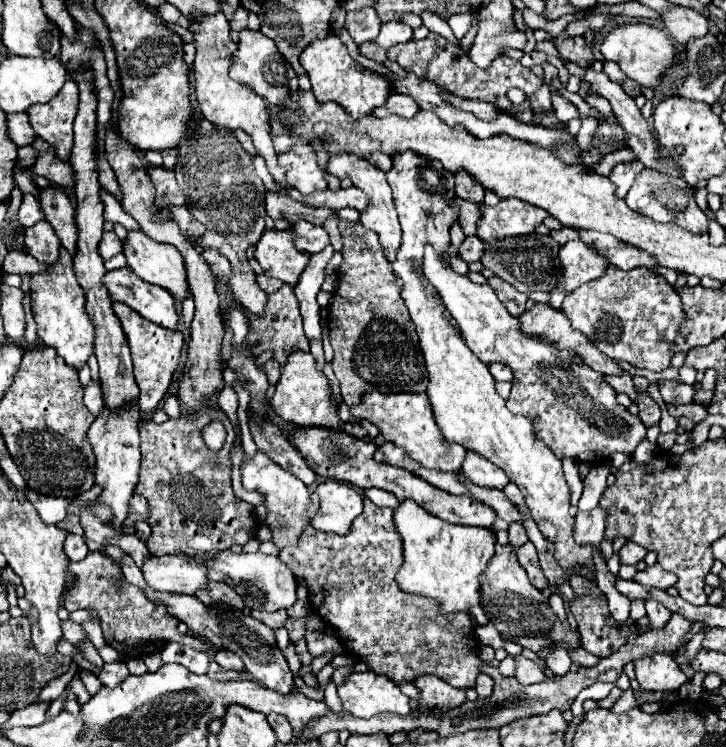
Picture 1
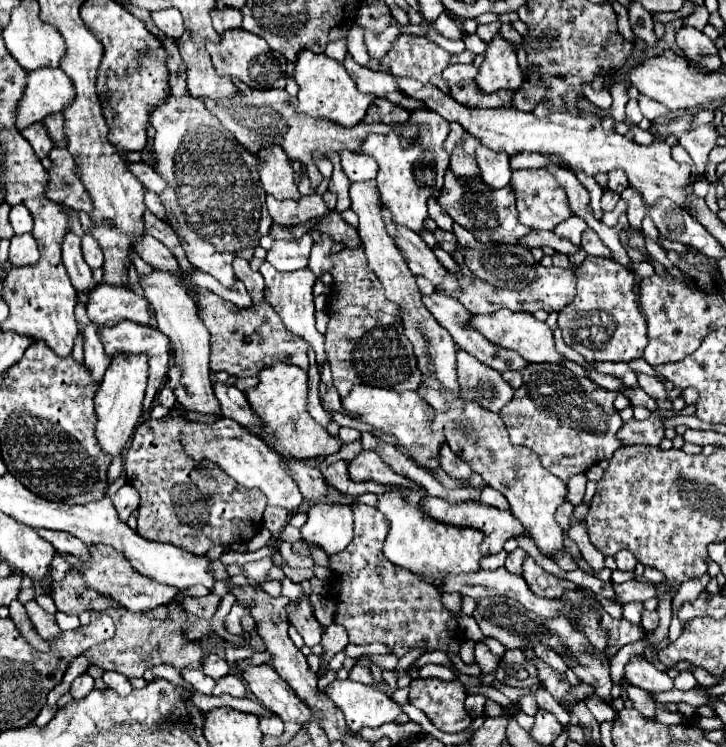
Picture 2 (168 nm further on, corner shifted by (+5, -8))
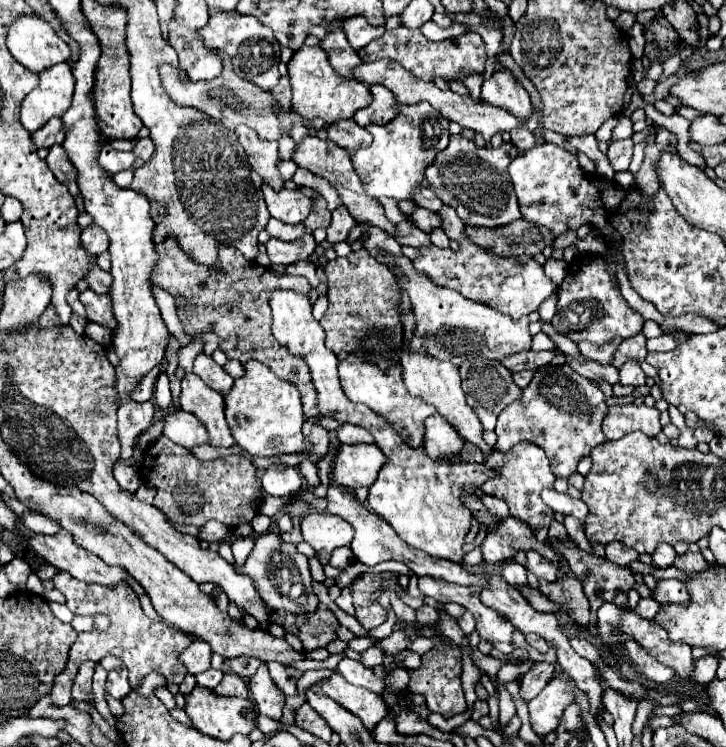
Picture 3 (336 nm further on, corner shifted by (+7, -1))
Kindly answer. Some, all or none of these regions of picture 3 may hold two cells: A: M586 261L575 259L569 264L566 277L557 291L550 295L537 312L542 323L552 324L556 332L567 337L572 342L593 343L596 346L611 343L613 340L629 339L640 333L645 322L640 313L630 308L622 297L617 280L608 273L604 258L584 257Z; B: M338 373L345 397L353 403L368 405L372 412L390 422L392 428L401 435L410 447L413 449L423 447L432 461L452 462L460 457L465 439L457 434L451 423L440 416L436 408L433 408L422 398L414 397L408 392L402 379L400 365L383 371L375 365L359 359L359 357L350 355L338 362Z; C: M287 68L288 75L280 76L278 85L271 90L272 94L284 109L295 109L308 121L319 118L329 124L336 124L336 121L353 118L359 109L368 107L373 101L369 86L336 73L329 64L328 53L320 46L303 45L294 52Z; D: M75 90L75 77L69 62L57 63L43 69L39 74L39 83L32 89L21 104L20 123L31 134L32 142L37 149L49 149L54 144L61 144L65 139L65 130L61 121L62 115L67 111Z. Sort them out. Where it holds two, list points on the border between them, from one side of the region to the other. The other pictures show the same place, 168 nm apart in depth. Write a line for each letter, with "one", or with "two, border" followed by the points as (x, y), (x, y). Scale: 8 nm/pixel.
A: two, border (555, 292), (557, 300), (551, 323)
B: two, border (436, 412), (424, 422), (423, 446)
C: two, border (287, 75), (291, 87), (291, 106)
D: two, border (60, 118), (58, 116), (51, 117), (31, 134)

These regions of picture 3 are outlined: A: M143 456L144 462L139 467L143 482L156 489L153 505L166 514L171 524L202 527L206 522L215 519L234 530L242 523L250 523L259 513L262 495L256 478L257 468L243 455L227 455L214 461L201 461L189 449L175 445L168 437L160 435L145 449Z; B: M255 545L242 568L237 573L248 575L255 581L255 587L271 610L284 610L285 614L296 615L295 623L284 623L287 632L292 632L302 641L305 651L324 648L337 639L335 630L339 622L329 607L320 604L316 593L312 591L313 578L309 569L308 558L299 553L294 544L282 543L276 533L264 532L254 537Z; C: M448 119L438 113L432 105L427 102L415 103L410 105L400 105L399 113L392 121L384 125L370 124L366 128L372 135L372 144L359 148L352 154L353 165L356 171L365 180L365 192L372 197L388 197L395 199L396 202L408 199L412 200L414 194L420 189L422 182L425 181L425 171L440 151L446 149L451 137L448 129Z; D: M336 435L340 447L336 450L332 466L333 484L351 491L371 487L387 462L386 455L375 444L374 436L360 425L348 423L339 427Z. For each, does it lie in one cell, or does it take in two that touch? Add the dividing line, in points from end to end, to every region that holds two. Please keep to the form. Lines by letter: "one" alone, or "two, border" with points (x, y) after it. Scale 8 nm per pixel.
A: one
B: two, border (319, 603), (315, 612), (311, 615), (296, 616)
C: one
D: two, border (340, 444), (356, 444), (359, 442), (374, 444)

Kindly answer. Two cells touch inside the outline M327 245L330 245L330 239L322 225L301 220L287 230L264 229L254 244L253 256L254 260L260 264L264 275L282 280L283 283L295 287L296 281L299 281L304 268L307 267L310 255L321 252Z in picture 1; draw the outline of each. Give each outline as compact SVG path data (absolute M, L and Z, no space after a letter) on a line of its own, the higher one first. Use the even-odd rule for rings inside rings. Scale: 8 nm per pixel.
M306 220L294 223L295 244L297 249L313 255L321 252L323 248L330 245L330 239L322 225L313 224Z
M266 228L254 244L253 252L254 260L260 264L264 275L282 280L291 287L295 287L310 260L308 252L297 249L294 236L292 228Z

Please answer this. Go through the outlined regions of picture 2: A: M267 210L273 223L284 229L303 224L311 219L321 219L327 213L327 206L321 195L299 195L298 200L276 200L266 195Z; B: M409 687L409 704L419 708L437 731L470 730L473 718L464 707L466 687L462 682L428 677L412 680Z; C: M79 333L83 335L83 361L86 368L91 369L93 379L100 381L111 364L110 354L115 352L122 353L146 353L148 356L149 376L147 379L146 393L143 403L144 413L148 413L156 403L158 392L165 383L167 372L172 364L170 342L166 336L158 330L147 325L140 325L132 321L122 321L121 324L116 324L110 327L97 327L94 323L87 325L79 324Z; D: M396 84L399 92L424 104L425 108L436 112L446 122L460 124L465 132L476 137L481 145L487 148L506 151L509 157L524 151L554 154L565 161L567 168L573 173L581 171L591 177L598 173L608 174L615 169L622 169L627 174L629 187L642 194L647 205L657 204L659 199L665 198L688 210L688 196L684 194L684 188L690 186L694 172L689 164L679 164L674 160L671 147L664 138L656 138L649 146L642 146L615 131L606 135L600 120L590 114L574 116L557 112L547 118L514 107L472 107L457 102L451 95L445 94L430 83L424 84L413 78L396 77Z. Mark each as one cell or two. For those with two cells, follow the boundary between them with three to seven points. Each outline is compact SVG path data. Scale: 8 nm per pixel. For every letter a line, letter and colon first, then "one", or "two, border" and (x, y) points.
A: one
B: one
C: two, border (98, 327), (96, 332), (98, 338), (103, 349), (109, 354)
D: one

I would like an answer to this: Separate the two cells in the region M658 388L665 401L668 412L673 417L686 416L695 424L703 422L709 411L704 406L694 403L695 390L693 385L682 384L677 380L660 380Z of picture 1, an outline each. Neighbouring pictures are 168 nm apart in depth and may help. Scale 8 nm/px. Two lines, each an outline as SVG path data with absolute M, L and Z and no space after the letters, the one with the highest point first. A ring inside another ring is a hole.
M660 380L658 388L661 391L661 396L665 401L665 405L670 407L679 407L682 405L694 404L695 390L693 385L682 384L677 380Z
M695 403L692 405L682 405L679 407L670 407L670 405L667 405L666 408L668 408L668 412L673 417L686 416L688 420L693 421L695 424L703 422L707 416L709 416L709 411L707 411L707 408Z

